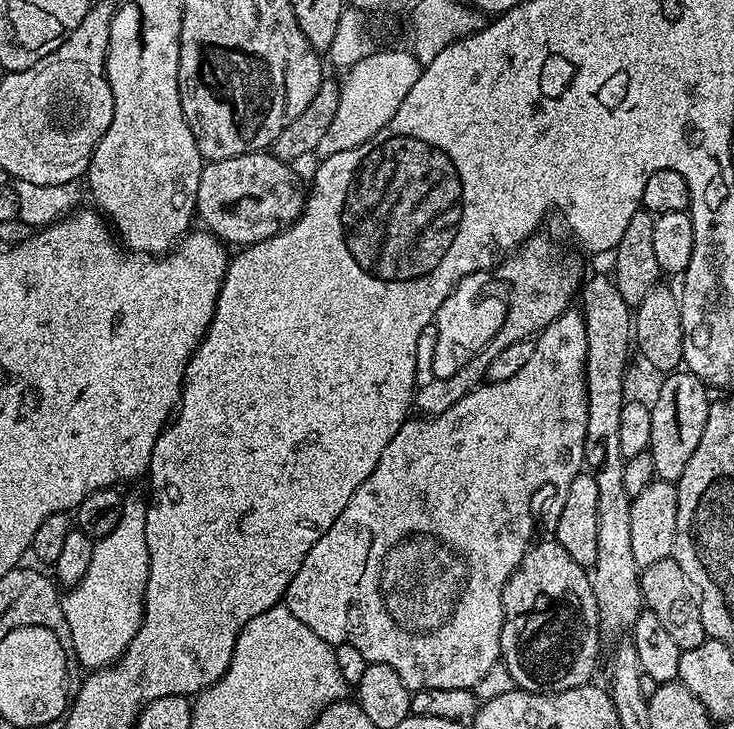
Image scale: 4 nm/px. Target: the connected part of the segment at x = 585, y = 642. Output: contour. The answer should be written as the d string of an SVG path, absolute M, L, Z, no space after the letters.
M554 538L533 543L522 558L514 574L502 590L502 634L500 660L506 665L517 689L525 692L555 694L562 690L581 688L589 683L596 672L596 659L600 656L600 615L594 598L589 573Z

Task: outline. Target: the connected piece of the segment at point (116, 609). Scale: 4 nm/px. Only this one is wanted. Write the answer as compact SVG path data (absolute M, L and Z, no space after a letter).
M129 491L124 497L118 526L114 526L109 536L94 543L90 570L63 593L66 626L70 626L70 638L81 669L107 668L116 663L128 651L134 634L138 634L144 623L144 598L148 591L147 513L148 500Z

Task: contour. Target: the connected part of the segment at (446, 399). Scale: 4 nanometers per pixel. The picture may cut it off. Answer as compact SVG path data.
M534 234L525 240L515 252L503 257L498 268L498 276L508 286L508 312L505 314L505 322L489 344L480 352L473 354L465 365L455 371L452 377L441 380L428 378L424 384L421 383L414 393L414 404L421 408L425 417L442 414L442 410L450 410L458 398L470 394L474 389L485 383L488 364L506 346L514 346L514 342L535 337L554 318L558 318L564 312L569 311L572 295L577 295L576 272L567 268L562 261L556 257L556 248L541 234Z

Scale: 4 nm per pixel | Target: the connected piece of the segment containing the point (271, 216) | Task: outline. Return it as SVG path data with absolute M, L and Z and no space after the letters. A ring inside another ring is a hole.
M271 151L247 152L234 158L214 160L205 163L202 178L198 182L196 199L196 216L205 229L224 241L225 245L247 246L257 244L266 238L274 238L283 228L291 228L292 223L300 216L306 199L305 189L300 189L296 176L292 173L291 163L279 160Z

